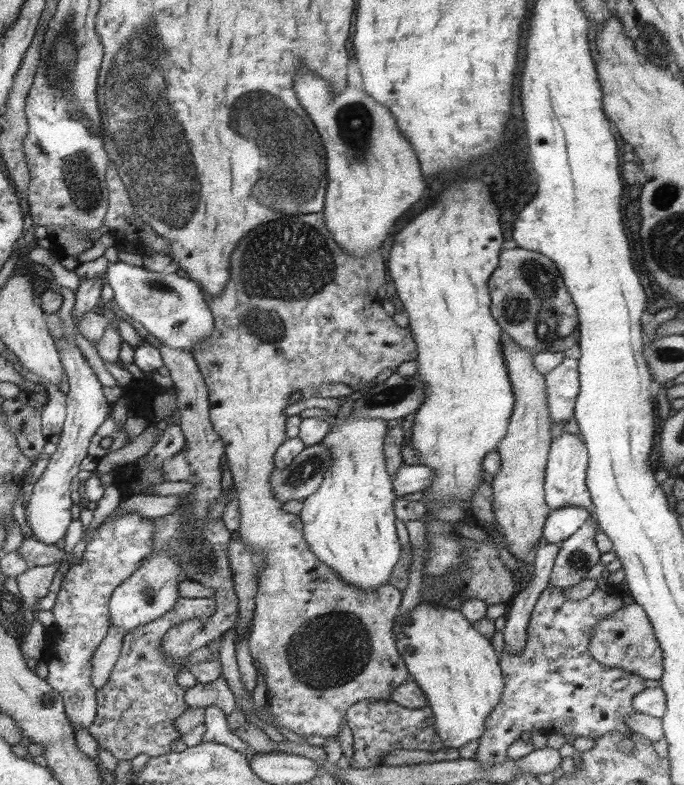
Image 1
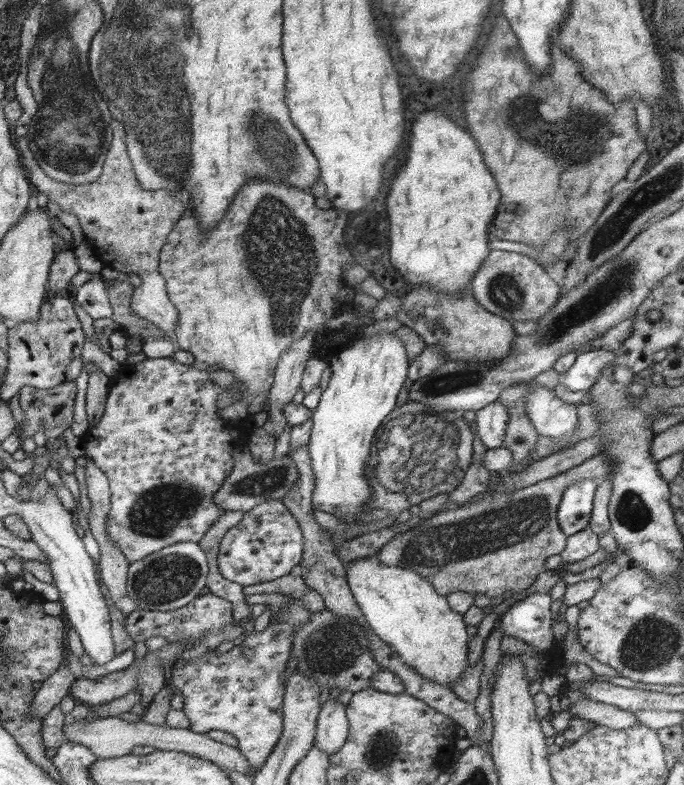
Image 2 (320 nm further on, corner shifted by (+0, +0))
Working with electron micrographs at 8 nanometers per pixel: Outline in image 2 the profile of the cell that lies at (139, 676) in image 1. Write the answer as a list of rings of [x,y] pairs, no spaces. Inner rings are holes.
[[[212,592],[203,593],[192,603],[173,611],[136,609],[126,617],[125,630],[135,643],[144,642],[151,638],[164,639],[168,644],[178,644],[180,640],[192,640],[192,645],[183,650],[179,658],[185,661],[208,655],[228,640],[243,638],[245,630],[233,625],[233,604],[224,597]]]

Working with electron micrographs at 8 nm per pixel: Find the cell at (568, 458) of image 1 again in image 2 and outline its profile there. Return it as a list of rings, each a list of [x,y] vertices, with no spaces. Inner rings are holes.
[[[530,382],[526,396],[526,414],[538,435],[556,440],[561,450],[576,445],[574,432],[578,430],[577,405],[566,404],[555,396],[555,392]]]

